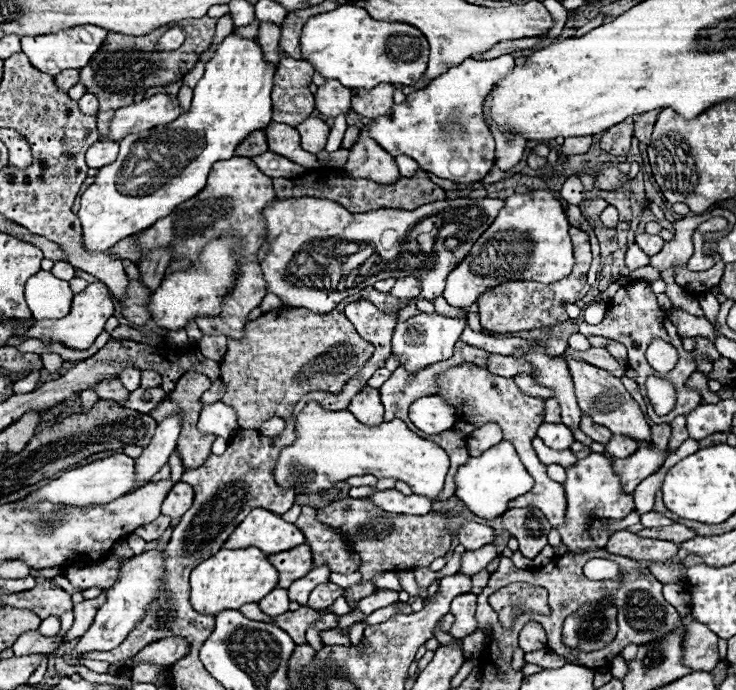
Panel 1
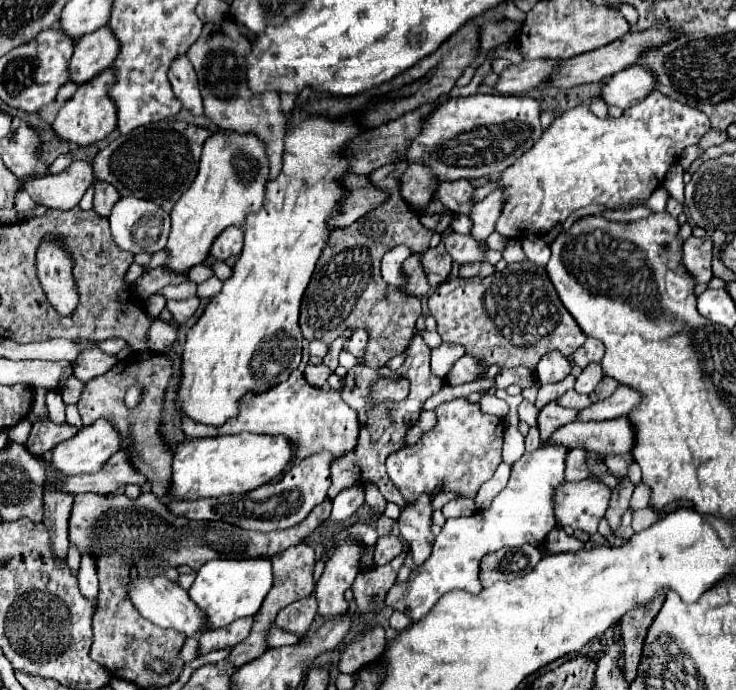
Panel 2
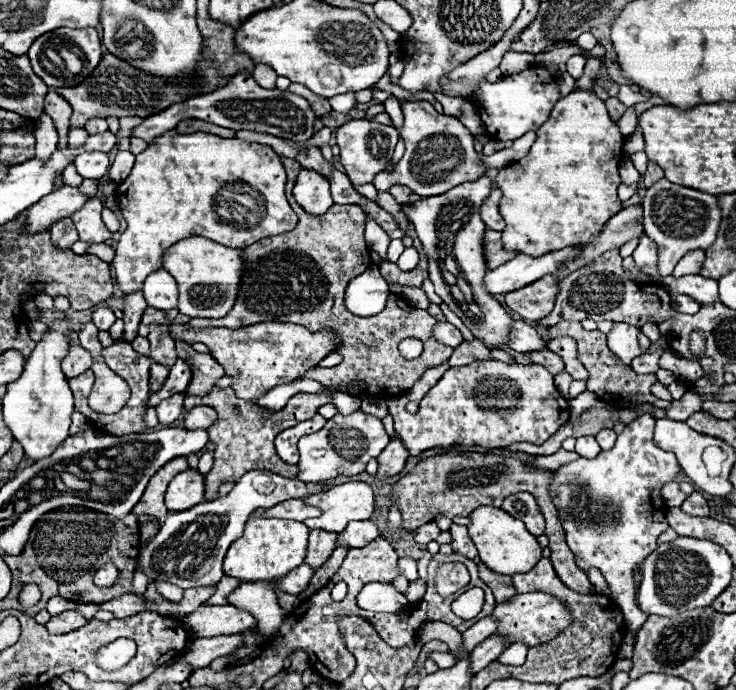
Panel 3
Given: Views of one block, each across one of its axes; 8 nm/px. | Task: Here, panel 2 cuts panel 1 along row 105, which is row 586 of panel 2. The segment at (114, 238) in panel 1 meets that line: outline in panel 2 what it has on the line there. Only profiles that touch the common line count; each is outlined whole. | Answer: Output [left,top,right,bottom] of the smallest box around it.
[188,558,272,628]

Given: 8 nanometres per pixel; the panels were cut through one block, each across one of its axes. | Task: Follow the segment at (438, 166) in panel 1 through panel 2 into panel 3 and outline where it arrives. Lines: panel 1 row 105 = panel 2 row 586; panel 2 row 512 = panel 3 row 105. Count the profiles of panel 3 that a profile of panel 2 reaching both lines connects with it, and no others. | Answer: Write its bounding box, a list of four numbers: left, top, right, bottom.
[470,68,560,140]

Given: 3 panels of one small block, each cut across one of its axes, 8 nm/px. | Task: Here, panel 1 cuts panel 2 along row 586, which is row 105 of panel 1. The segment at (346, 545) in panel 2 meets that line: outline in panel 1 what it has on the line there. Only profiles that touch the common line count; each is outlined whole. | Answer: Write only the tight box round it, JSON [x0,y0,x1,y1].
[314,80,352,118]

